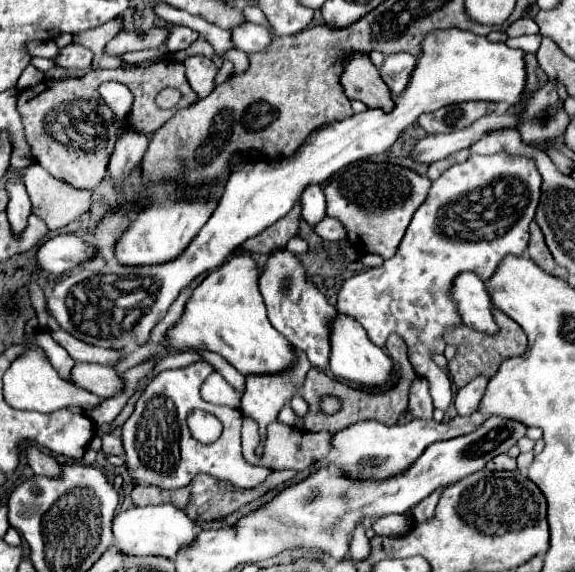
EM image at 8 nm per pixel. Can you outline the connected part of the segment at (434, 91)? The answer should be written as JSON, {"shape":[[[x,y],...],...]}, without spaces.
{"shape":[[[463,29],[427,33],[423,37],[421,55],[417,57],[409,85],[405,87],[403,95],[393,99],[395,107],[391,113],[381,109],[355,113],[343,121],[315,129],[291,157],[273,159],[267,163],[251,161],[243,165],[243,169],[229,175],[211,219],[177,259],[159,265],[135,267],[105,263],[101,267],[77,271],[53,287],[47,303],[49,309],[53,311],[61,329],[85,343],[117,351],[145,345],[153,327],[167,315],[173,301],[189,283],[193,283],[205,271],[209,273],[223,265],[225,259],[245,243],[245,239],[259,235],[287,215],[299,201],[305,187],[313,183],[321,185],[347,165],[385,153],[407,127],[417,123],[421,113],[433,113],[445,105],[463,101],[495,101],[515,105],[525,87],[523,55],[525,53],[521,49],[511,49],[505,43],[491,43],[485,37]]]}

